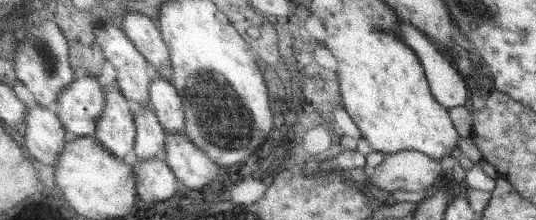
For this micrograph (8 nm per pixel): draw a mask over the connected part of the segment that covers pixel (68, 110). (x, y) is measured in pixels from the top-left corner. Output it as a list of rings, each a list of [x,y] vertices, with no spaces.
[[[98,76],[79,78],[62,93],[55,109],[72,137],[95,136],[106,112],[108,97]]]

